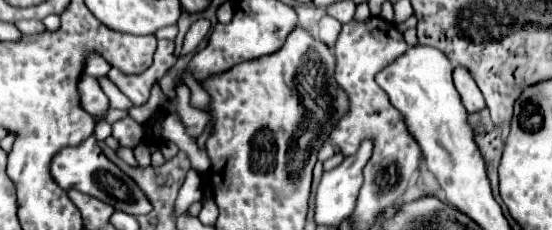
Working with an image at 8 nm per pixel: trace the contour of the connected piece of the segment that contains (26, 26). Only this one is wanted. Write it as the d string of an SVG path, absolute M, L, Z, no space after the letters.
M26 20L26 22L16 22L16 28L22 34L42 34L42 30L46 32L46 26L40 20Z

